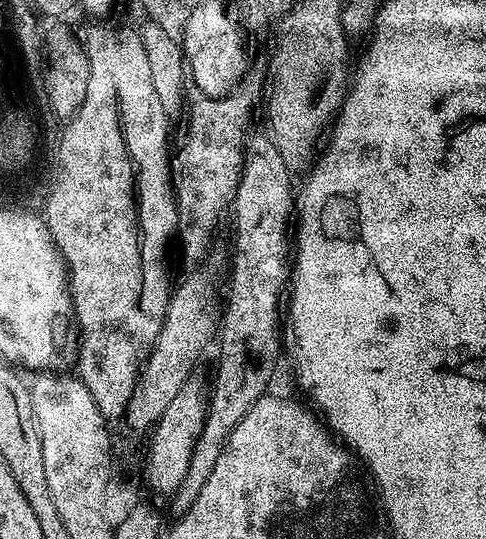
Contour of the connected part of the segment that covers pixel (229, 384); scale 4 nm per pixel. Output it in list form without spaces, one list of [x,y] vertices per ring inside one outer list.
[[[253,134],[249,138],[244,148],[244,168],[242,169],[242,177],[238,185],[238,193],[234,200],[234,212],[236,211],[236,240],[232,243],[232,280],[228,283],[228,304],[223,304],[222,314],[218,319],[218,343],[220,339],[220,356],[216,359],[216,376],[213,377],[212,383],[210,379],[210,390],[206,395],[206,410],[204,413],[204,424],[198,433],[196,443],[192,447],[190,453],[190,463],[186,465],[186,475],[182,477],[181,484],[178,485],[176,491],[171,496],[172,507],[176,513],[183,513],[190,509],[190,505],[194,505],[194,501],[198,497],[198,493],[202,493],[202,485],[206,485],[206,477],[210,477],[210,469],[214,469],[214,461],[218,461],[220,454],[224,452],[224,445],[228,441],[228,435],[234,429],[234,425],[242,419],[246,412],[250,410],[253,403],[269,390],[268,382],[272,379],[272,374],[276,371],[276,362],[280,359],[280,323],[282,327],[282,299],[280,303],[280,294],[285,294],[286,288],[290,283],[290,224],[294,219],[294,187],[292,191],[293,172],[288,170],[286,161],[282,161],[282,153],[278,153],[278,149],[272,144],[271,138]]]

